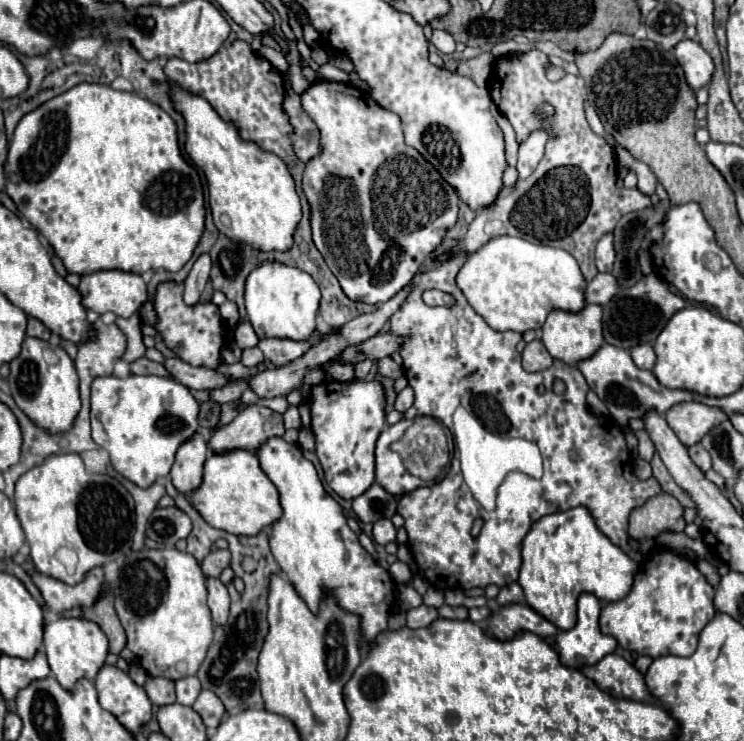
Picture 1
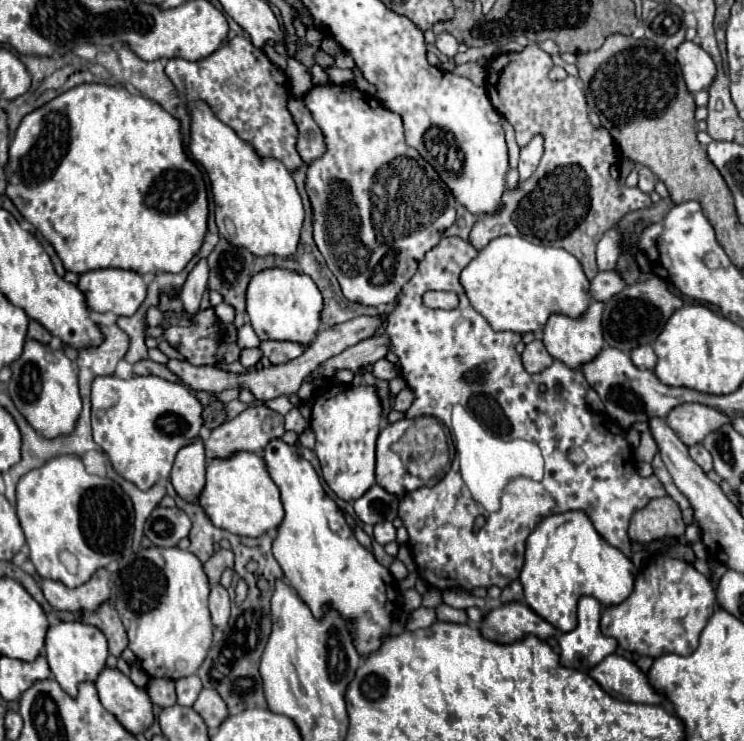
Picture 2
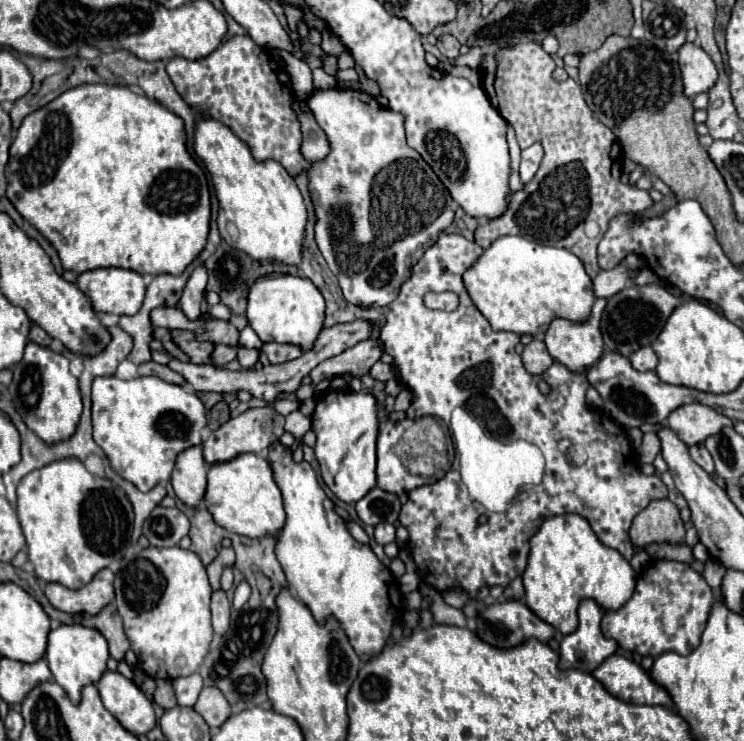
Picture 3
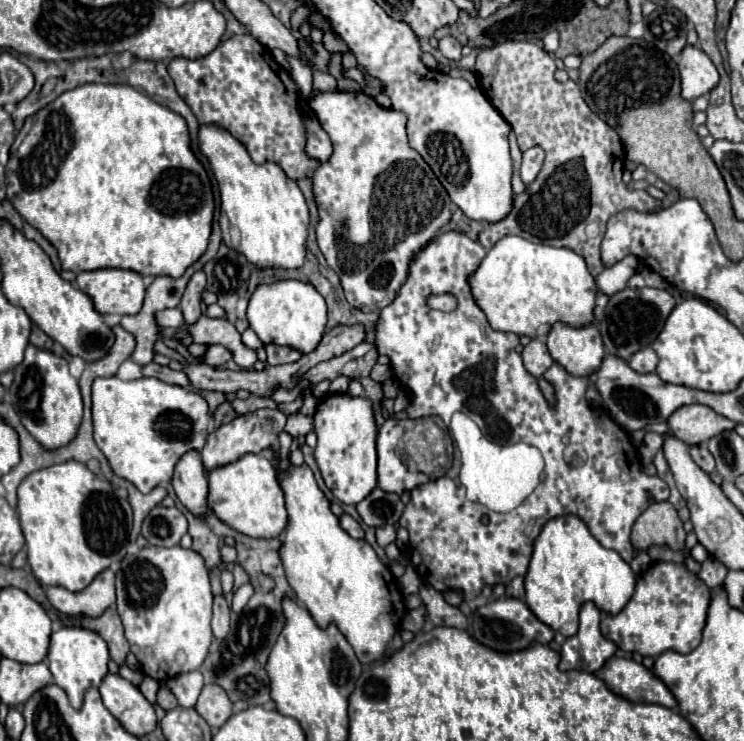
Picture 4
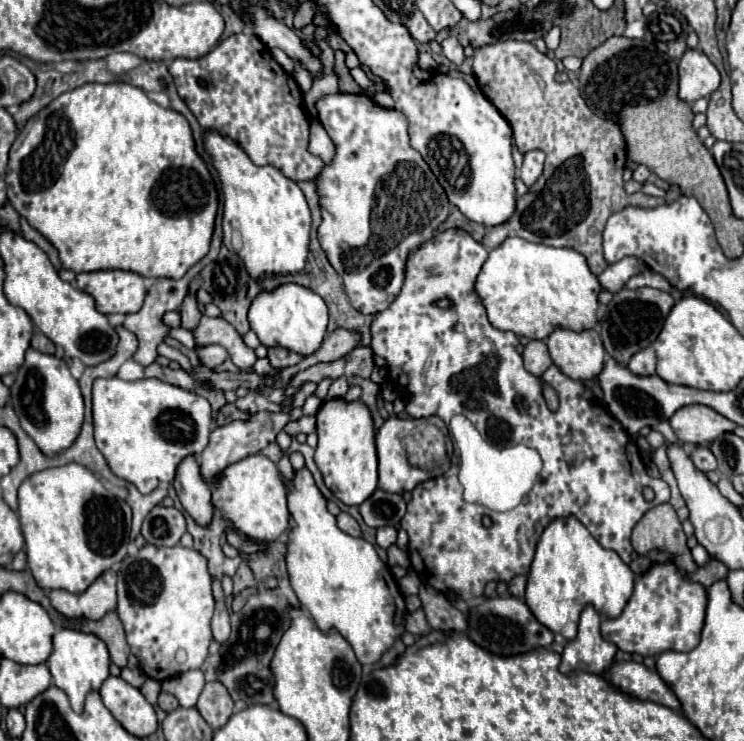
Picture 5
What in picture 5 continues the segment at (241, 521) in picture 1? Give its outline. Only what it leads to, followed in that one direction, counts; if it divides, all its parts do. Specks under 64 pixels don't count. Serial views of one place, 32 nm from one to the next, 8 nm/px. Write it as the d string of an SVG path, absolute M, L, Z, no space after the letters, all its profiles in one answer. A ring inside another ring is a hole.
M252 454L244 460L226 466L212 478L212 506L238 532L254 540L276 540L290 524L286 506L286 486L276 464L264 454Z

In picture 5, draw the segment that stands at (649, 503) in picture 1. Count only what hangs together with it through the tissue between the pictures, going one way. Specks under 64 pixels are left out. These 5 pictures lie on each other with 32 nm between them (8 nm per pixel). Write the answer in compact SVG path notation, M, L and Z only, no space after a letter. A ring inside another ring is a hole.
M664 502L650 508L632 530L632 546L638 554L648 554L658 548L676 556L676 564L686 572L696 572L698 566L692 560L682 522L676 516L676 510Z

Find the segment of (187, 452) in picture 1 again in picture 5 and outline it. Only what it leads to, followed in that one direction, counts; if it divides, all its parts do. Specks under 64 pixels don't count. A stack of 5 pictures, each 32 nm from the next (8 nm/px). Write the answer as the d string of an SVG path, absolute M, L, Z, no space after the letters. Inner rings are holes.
M186 456L174 476L174 490L184 506L184 510L202 526L210 524L212 518L212 496L210 496L210 484L200 474L200 464L196 456Z

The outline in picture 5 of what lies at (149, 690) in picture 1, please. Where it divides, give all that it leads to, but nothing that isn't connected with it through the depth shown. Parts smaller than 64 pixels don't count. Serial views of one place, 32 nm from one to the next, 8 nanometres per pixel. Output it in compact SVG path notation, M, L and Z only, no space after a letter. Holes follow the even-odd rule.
M160 692L160 696L158 696L158 706L160 706L164 712L172 712L172 710L178 708L178 700L176 700L172 694L168 694L168 692Z

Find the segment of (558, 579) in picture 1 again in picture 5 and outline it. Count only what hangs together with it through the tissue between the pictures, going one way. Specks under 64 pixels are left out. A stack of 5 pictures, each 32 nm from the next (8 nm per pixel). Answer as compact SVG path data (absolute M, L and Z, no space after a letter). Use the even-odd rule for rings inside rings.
M574 516L552 520L538 544L528 572L526 604L532 614L552 632L562 634L566 640L576 638L578 616L584 606L592 604L602 616L620 616L634 588L634 572L614 550L606 550L588 532L588 528Z

